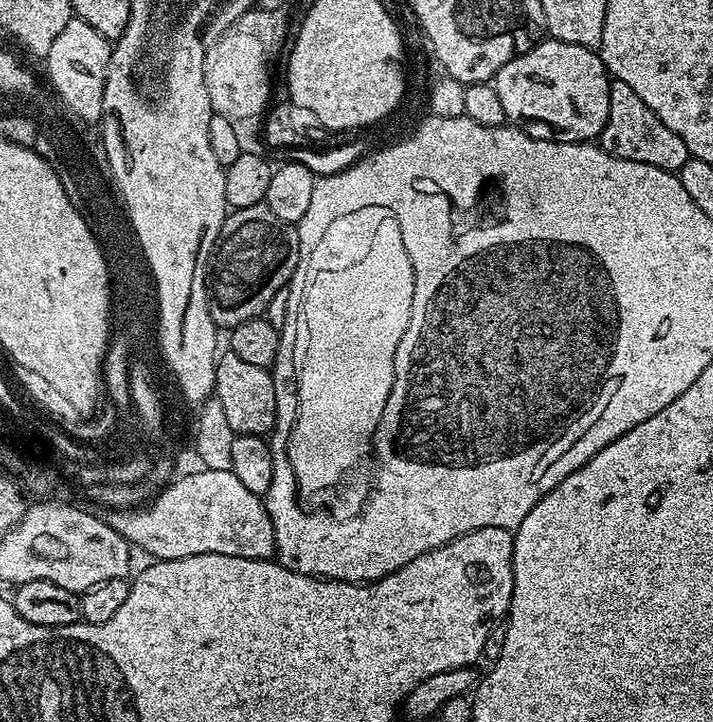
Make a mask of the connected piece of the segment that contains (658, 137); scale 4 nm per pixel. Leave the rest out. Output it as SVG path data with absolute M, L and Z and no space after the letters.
M613 79L608 86L610 94L610 114L606 118L606 126L598 137L599 147L606 150L606 154L626 158L630 162L646 162L646 166L658 166L658 170L679 173L680 168L689 160L686 142L626 86L626 82Z

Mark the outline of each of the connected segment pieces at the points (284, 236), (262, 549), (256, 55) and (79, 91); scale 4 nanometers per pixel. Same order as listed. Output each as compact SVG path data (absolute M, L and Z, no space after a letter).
M255 204L229 211L204 270L206 298L212 321L221 329L231 330L242 322L263 317L270 298L274 298L278 290L289 287L294 270L300 261L300 252L297 225L282 222L282 218L270 214L267 204Z
M208 468L199 471L192 472L181 480L173 479L156 493L151 502L143 506L109 511L106 516L108 525L118 534L122 534L129 545L137 549L140 547L156 560L186 558L194 554L226 554L234 558L250 558L251 560L273 559L276 555L274 526L270 522L263 499L255 496L250 490L246 490L246 486L238 482L238 478L232 471Z
M224 36L219 44L208 54L207 82L208 91L211 93L210 106L213 113L230 121L234 126L236 141L241 152L246 154L258 154L264 156L266 145L262 135L264 118L270 107L268 91L272 88L272 63L280 51L283 53L286 41L281 36Z
M74 18L66 22L62 34L54 38L54 46L50 46L46 57L48 76L56 87L55 95L62 102L72 104L84 116L105 115L104 91L106 90L106 70L112 57L112 44L94 26L85 20Z

